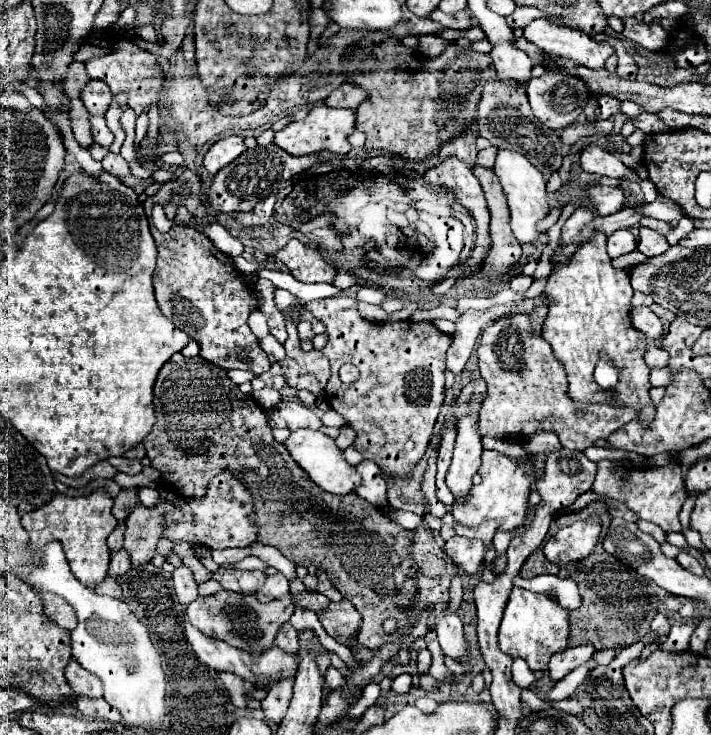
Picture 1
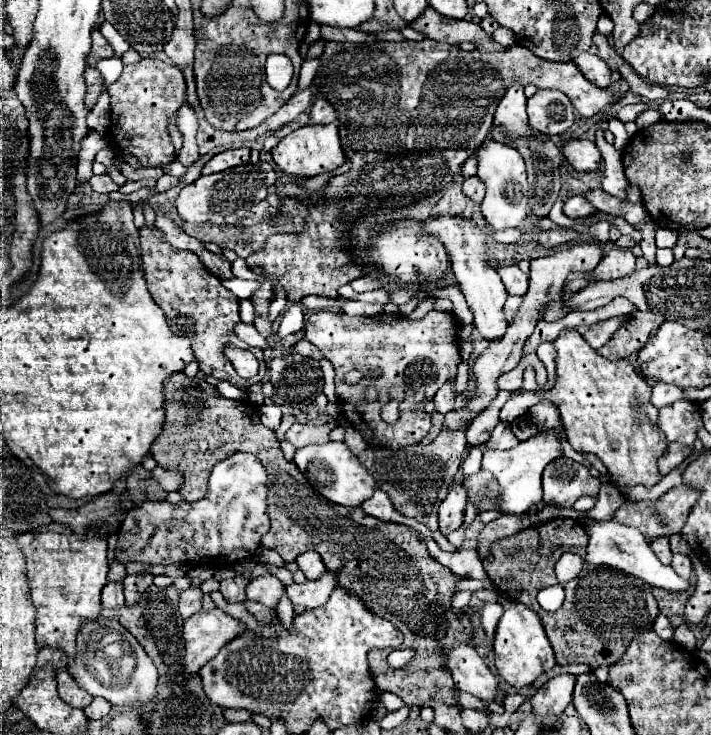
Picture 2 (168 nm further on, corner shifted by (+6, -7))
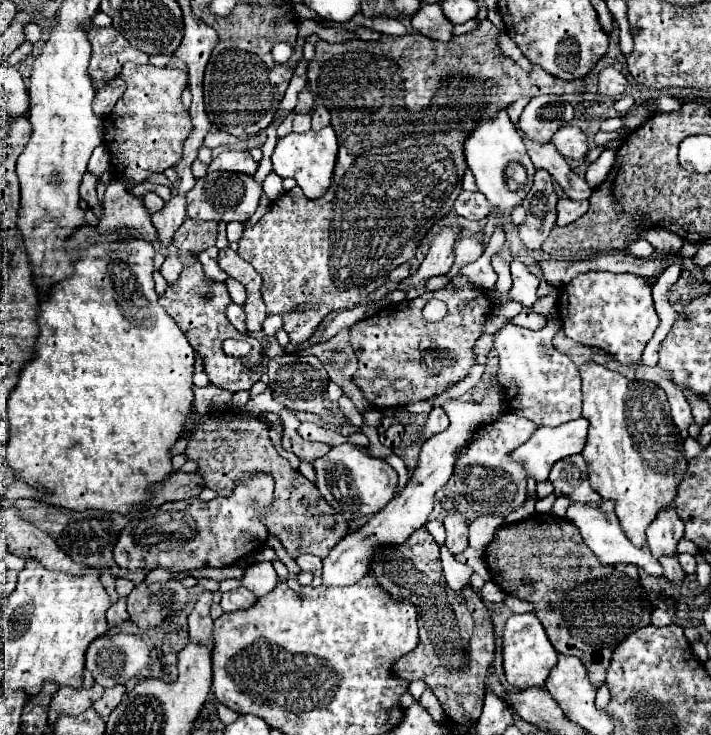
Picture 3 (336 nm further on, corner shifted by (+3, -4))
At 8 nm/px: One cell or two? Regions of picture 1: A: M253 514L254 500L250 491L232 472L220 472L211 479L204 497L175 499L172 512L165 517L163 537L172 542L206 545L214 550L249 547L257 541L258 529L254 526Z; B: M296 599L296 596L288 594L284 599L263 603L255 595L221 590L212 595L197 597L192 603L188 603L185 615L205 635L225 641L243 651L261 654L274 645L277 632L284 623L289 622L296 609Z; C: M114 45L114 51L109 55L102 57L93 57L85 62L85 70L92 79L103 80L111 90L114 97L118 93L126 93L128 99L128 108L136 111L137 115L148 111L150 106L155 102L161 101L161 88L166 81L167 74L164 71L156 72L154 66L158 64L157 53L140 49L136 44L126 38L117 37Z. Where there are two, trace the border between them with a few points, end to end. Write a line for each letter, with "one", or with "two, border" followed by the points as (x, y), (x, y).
A: one
B: one
C: one

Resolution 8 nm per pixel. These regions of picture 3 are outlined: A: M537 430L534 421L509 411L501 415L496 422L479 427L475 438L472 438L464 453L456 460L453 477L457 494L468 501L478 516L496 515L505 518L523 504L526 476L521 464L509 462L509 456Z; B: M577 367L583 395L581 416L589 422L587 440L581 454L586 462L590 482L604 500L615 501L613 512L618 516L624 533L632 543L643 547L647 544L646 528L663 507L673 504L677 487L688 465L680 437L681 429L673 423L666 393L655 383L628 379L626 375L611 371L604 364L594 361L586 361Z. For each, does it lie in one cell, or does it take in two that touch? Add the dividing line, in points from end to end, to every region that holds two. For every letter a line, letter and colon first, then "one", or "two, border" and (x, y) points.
A: one
B: one

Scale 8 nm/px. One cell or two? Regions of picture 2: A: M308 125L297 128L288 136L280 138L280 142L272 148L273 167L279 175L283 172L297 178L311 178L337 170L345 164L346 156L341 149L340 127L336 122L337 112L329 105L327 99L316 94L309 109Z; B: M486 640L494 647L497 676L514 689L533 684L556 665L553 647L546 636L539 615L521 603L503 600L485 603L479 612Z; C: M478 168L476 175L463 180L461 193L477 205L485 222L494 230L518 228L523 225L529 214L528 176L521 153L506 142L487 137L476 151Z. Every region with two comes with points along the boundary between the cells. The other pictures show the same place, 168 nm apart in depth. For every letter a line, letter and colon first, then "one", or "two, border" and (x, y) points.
A: two, border (335, 121), (321, 124), (308, 125)
B: two, border (502, 602), (503, 612), (496, 623), (491, 644)
C: two, border (475, 175), (484, 185), (484, 194), (478, 207)

